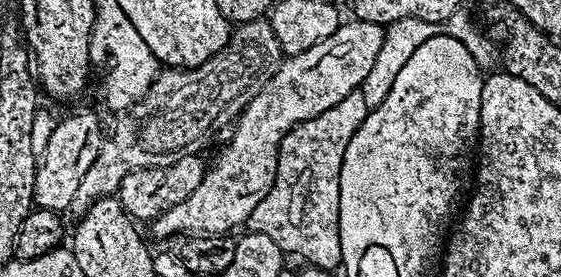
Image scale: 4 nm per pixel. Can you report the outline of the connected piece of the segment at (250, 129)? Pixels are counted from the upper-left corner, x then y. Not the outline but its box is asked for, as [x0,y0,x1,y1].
[153,21,384,240]

